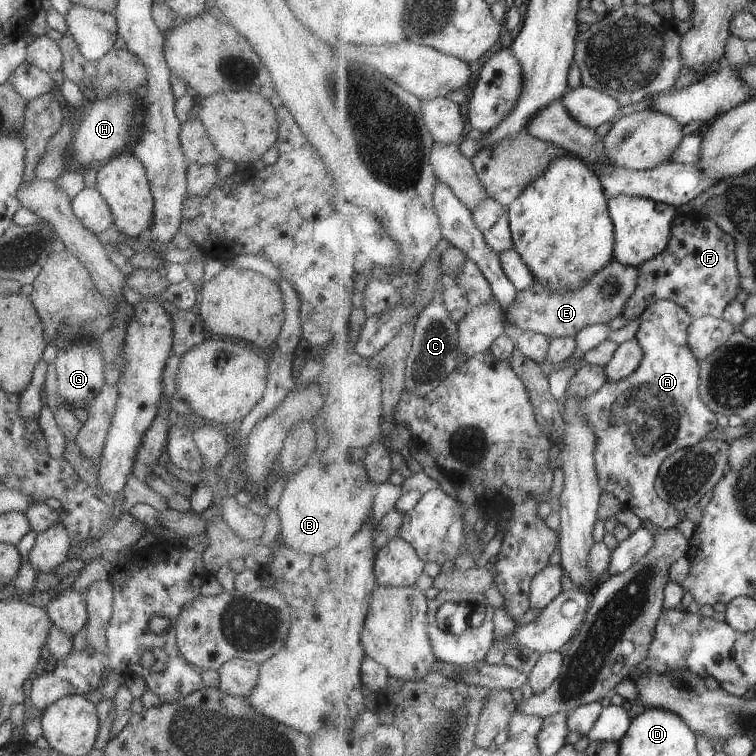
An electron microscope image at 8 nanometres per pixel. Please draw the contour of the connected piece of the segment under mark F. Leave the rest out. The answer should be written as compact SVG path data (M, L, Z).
M698 211L680 212L676 216L676 220L673 221L673 230L667 248L639 267L638 289L627 300L622 315L631 322L635 318L639 318L655 300L670 300L685 307L685 310L688 310L694 319L705 315L714 315L720 318L725 309L733 304L737 294L739 294L741 278L739 266L737 266L737 246L735 246L733 236L723 232L717 222L704 217Z

